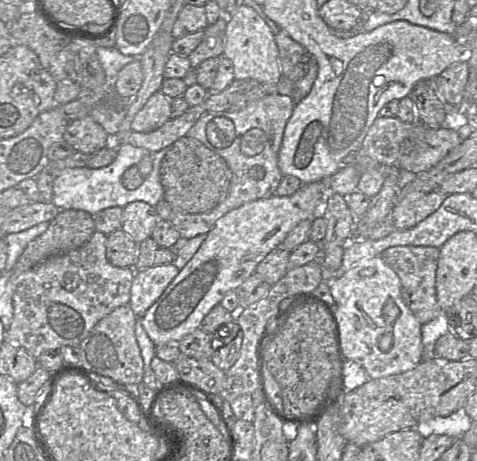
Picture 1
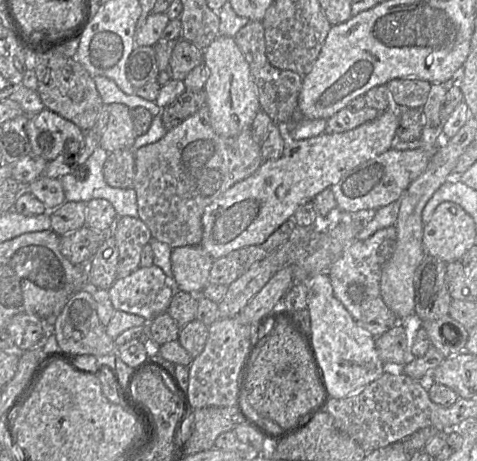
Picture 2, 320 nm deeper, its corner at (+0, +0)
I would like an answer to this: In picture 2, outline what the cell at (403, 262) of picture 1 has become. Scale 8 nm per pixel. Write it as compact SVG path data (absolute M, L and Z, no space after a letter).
M395 225L378 230L365 240L356 239L346 247L327 271L334 296L344 305L355 322L374 337L382 335L400 323L383 301L380 292L382 269L392 255L396 241Z

